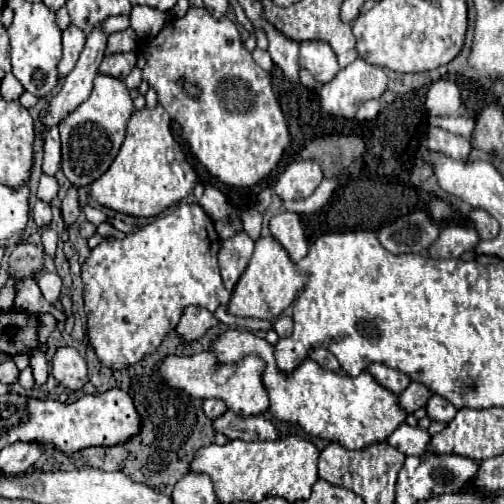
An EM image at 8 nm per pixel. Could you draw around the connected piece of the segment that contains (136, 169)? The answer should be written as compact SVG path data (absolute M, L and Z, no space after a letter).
M158 103L154 109L136 111L126 129L126 139L110 169L92 183L90 195L100 205L132 217L154 217L188 197L196 185L196 171L186 161L182 145L170 135L170 115Z

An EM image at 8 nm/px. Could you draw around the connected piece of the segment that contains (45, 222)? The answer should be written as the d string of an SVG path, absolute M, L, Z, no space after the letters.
M38 201L36 205L34 205L34 211L32 211L32 217L34 217L34 223L40 227L40 229L44 229L44 227L48 227L50 225L50 221L52 221L52 213L50 213L50 205L48 203L44 203L44 201Z

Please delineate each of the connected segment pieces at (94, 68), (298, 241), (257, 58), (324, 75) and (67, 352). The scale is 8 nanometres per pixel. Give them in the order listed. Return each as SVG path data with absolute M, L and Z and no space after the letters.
M96 25L88 39L86 47L80 53L80 59L72 73L64 79L62 89L52 97L48 105L48 115L44 117L44 129L66 119L82 101L86 101L92 93L92 81L98 75L98 67L104 59L108 35L102 31L102 25Z
M278 213L270 219L272 237L286 249L292 263L298 263L308 253L302 221L296 213Z
M255 48L252 51L252 57L254 61L262 67L265 71L271 72L274 68L274 63L270 57L268 51L261 50L259 48Z
M300 41L300 57L298 65L312 73L318 83L330 83L340 71L336 53L324 41Z
M60 347L52 361L52 375L70 391L82 391L88 383L86 359L74 347Z

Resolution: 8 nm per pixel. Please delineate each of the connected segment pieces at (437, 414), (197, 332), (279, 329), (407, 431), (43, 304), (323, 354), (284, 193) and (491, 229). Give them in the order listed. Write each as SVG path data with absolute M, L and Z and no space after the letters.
M432 395L430 401L428 401L428 405L426 405L426 411L428 411L428 417L430 417L432 421L450 423L450 421L454 419L454 415L456 415L458 409L456 409L450 401L446 401L444 397Z
M188 307L188 311L184 311L184 315L176 327L176 333L182 337L184 345L190 345L190 343L202 339L206 335L206 331L214 325L218 325L218 321L210 311L204 311L200 307Z
M278 317L276 323L274 323L274 331L280 335L280 337L286 337L292 333L292 319L290 317Z
M400 425L388 439L386 443L390 447L396 447L404 455L428 455L428 443L430 443L430 433L420 427L410 427L410 425Z
M24 277L16 283L16 299L14 299L16 309L20 311L32 311L34 315L50 313L52 305L42 297L38 283L34 277Z
M314 349L314 351L310 353L310 359L316 361L316 363L318 363L322 369L326 369L326 371L340 371L340 365L338 365L336 357L334 357L330 351L326 351L326 349Z
M296 159L280 175L274 191L284 201L302 201L316 191L322 179L324 175L316 161Z
M472 211L470 219L474 221L474 227L476 227L476 231L478 231L478 235L482 239L494 239L494 237L498 237L500 225L488 213L484 213L484 211Z

